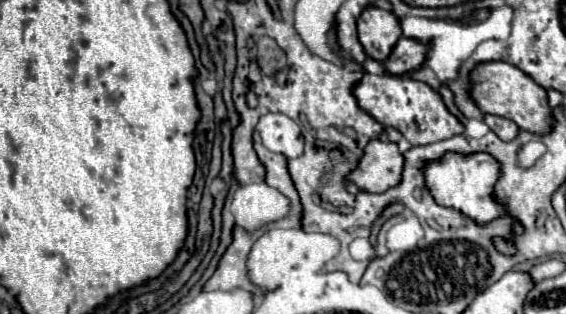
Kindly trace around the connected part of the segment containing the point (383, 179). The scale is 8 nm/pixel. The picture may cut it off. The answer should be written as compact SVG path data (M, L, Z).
M375 138L365 146L357 168L349 172L345 180L363 192L385 192L399 184L401 170L403 154L397 150L397 144L385 138Z

